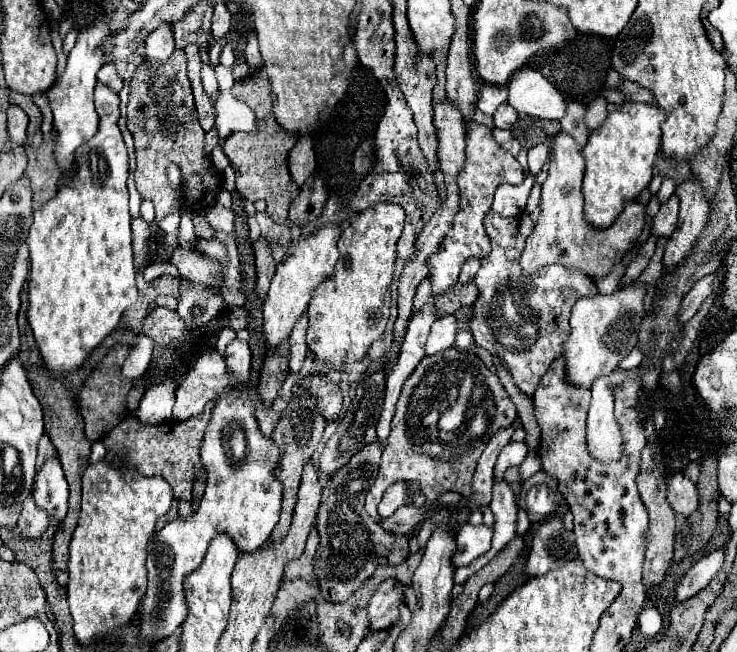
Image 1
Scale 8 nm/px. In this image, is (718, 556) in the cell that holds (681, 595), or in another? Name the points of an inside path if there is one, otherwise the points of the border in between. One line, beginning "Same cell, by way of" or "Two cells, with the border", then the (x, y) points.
Same cell, by way of (689, 592)

